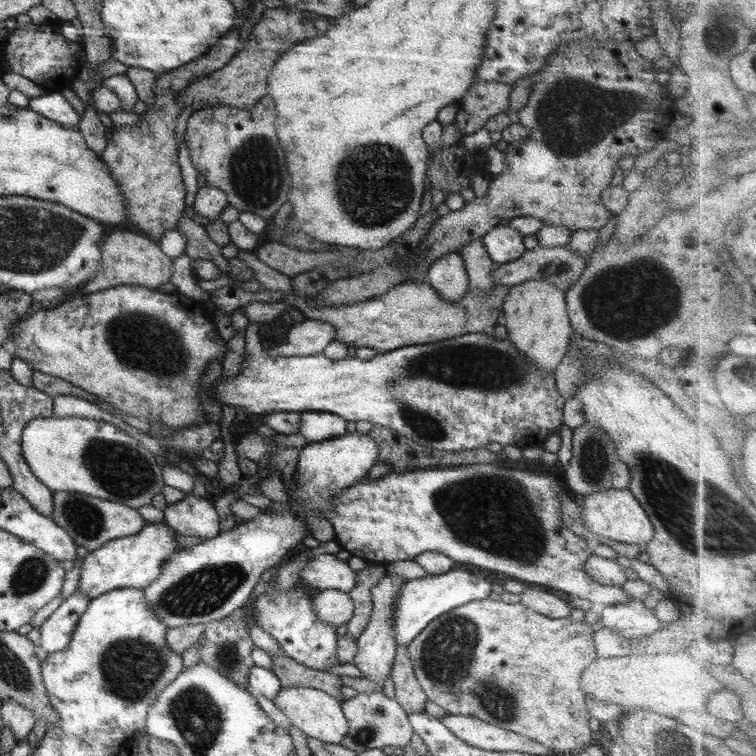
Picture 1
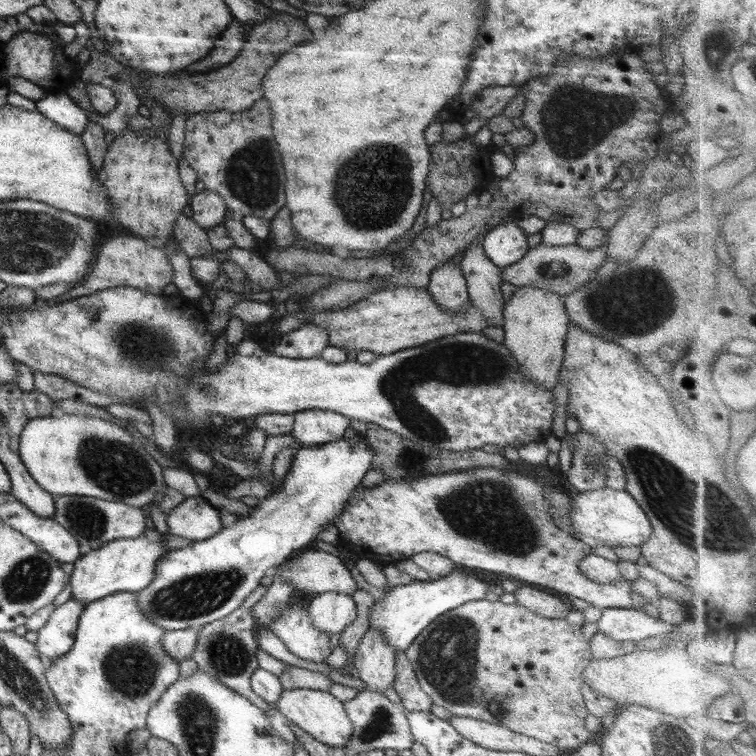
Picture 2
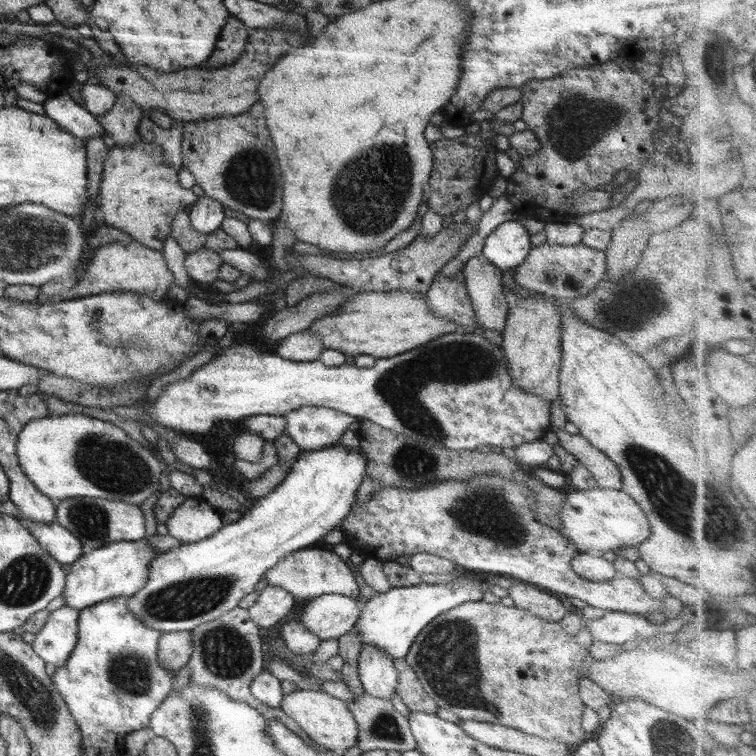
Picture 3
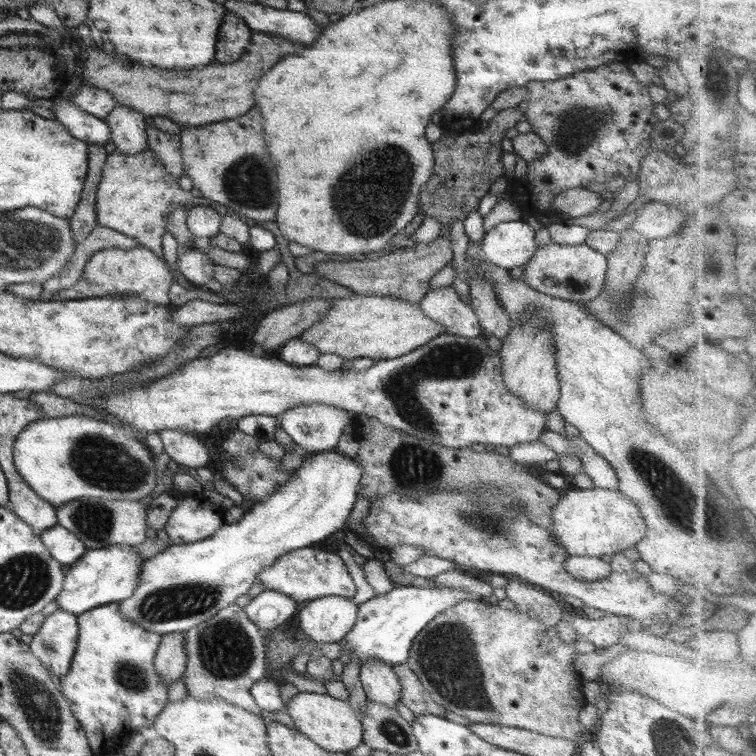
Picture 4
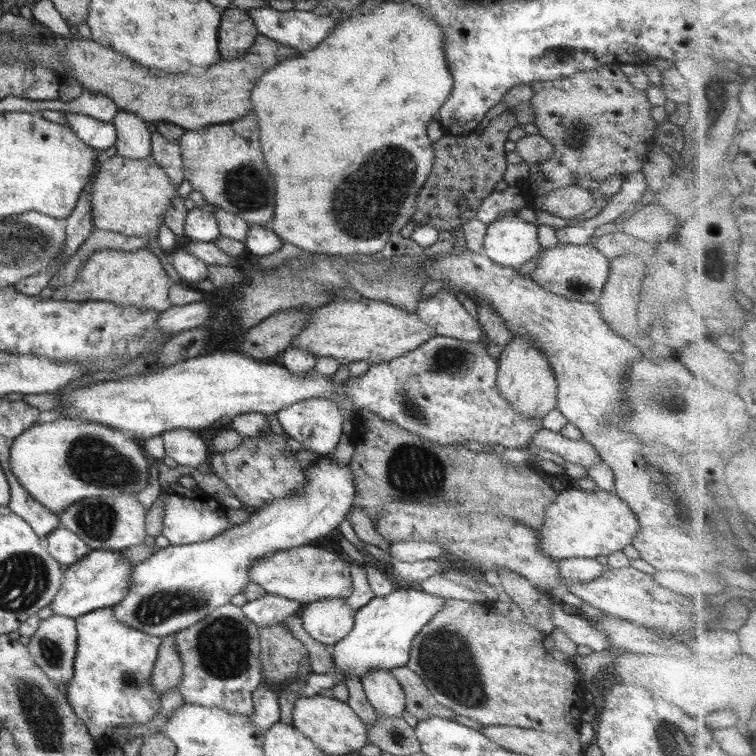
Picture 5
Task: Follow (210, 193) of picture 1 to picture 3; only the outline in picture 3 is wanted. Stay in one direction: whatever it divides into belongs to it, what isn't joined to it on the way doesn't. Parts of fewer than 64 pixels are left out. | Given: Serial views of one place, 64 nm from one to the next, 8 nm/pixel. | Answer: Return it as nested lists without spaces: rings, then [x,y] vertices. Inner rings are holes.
[[[206,195],[199,196],[187,210],[191,225],[206,235],[220,229],[228,213],[220,201]]]

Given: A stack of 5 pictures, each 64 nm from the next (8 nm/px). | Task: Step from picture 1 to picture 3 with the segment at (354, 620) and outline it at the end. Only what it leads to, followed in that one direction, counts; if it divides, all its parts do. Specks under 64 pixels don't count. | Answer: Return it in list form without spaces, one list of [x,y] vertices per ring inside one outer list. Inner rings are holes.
[[[355,626],[337,639],[339,640],[339,655],[344,659],[343,667],[339,671],[342,673],[343,682],[354,692],[354,699],[357,699],[365,693],[359,679],[359,668],[357,665],[360,651],[363,647],[359,630]]]

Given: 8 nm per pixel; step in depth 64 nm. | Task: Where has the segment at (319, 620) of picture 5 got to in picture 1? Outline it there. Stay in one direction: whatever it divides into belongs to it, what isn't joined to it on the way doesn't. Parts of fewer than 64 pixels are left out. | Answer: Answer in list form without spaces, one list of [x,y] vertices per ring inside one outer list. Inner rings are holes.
[[[332,588],[318,591],[312,602],[319,620],[336,628],[348,622],[355,609],[348,593]]]

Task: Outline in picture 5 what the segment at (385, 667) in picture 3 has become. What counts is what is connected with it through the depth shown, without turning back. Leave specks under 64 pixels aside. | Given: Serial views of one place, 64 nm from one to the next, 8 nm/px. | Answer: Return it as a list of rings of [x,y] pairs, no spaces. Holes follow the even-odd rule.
[[[367,670],[367,673],[361,676],[361,685],[367,699],[378,714],[402,717],[405,709],[405,692],[391,671]]]

